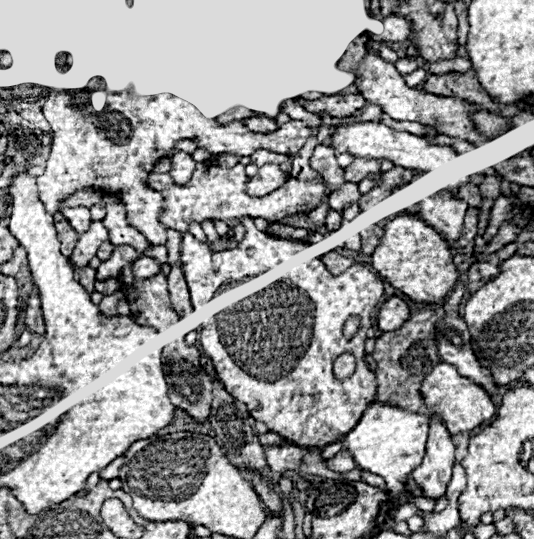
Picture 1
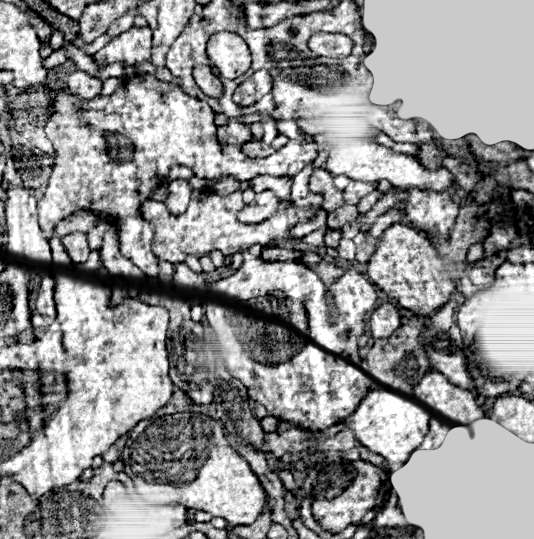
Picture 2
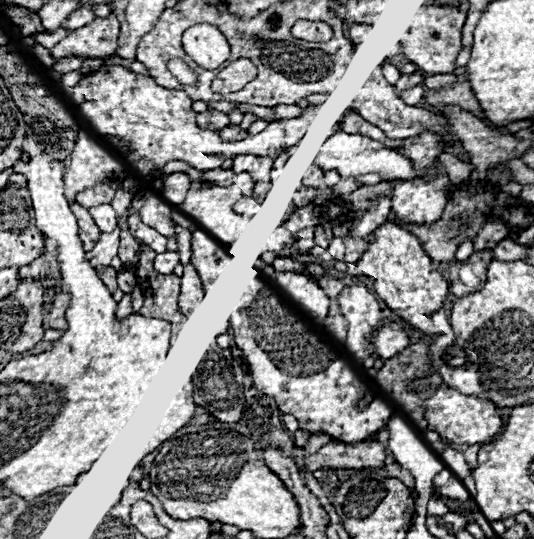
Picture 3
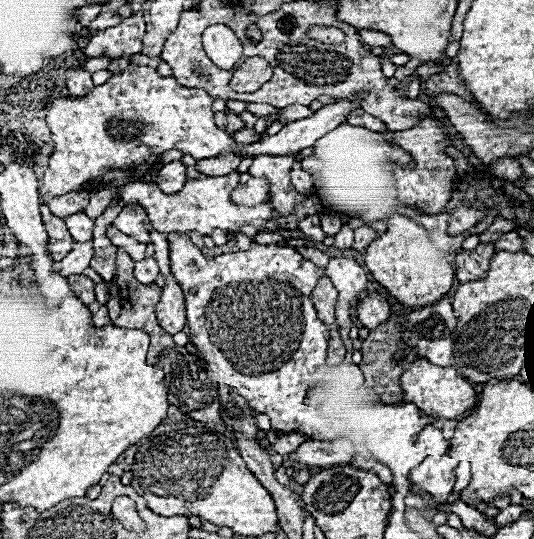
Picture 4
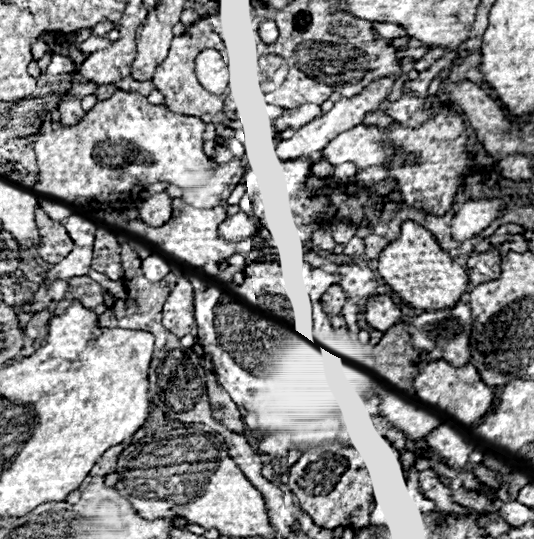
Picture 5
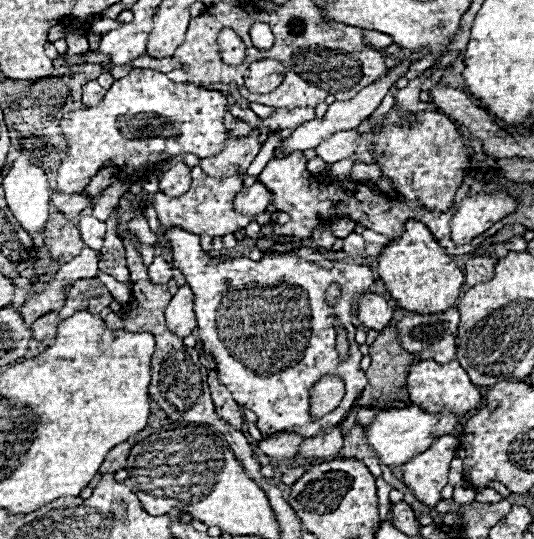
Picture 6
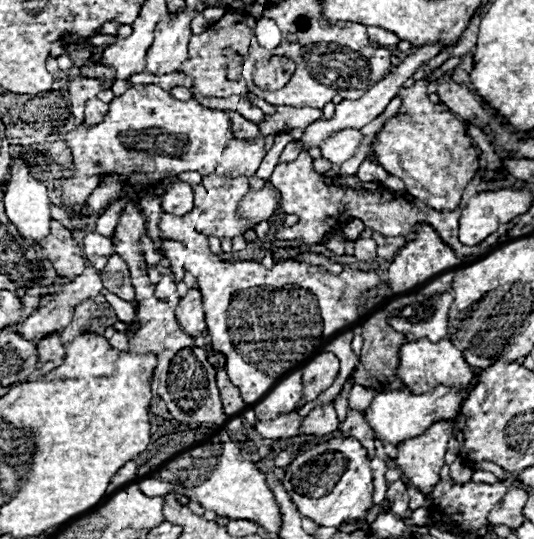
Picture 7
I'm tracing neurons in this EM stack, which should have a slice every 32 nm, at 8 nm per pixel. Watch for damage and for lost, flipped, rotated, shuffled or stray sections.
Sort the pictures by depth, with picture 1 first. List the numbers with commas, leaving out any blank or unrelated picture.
1, 2, 3, 4, 5, 6, 7

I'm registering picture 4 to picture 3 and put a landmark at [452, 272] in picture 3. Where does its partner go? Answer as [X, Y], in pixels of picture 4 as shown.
[457, 260]

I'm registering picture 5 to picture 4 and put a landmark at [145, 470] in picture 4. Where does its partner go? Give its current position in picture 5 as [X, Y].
[128, 471]

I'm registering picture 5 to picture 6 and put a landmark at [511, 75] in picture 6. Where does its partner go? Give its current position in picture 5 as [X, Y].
[526, 63]

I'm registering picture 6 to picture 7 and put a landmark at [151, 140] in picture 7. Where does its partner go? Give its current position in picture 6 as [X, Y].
[148, 123]

